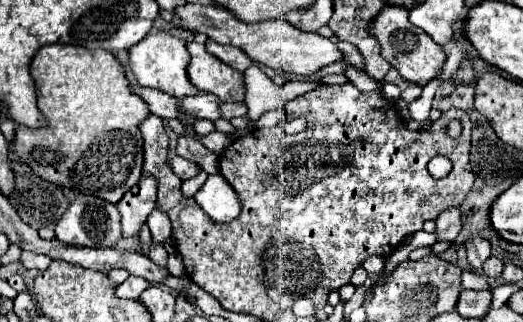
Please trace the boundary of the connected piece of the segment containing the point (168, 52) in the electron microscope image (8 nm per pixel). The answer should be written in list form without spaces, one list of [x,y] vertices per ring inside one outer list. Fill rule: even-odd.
[[[154,32],[154,34],[148,34],[136,46],[132,46],[128,52],[130,52],[132,72],[134,72],[140,86],[162,90],[162,92],[166,92],[174,98],[184,98],[184,96],[198,94],[198,90],[192,88],[192,84],[188,80],[188,74],[186,74],[186,68],[190,64],[190,54],[186,50],[186,44],[180,38],[174,38],[166,32]]]

